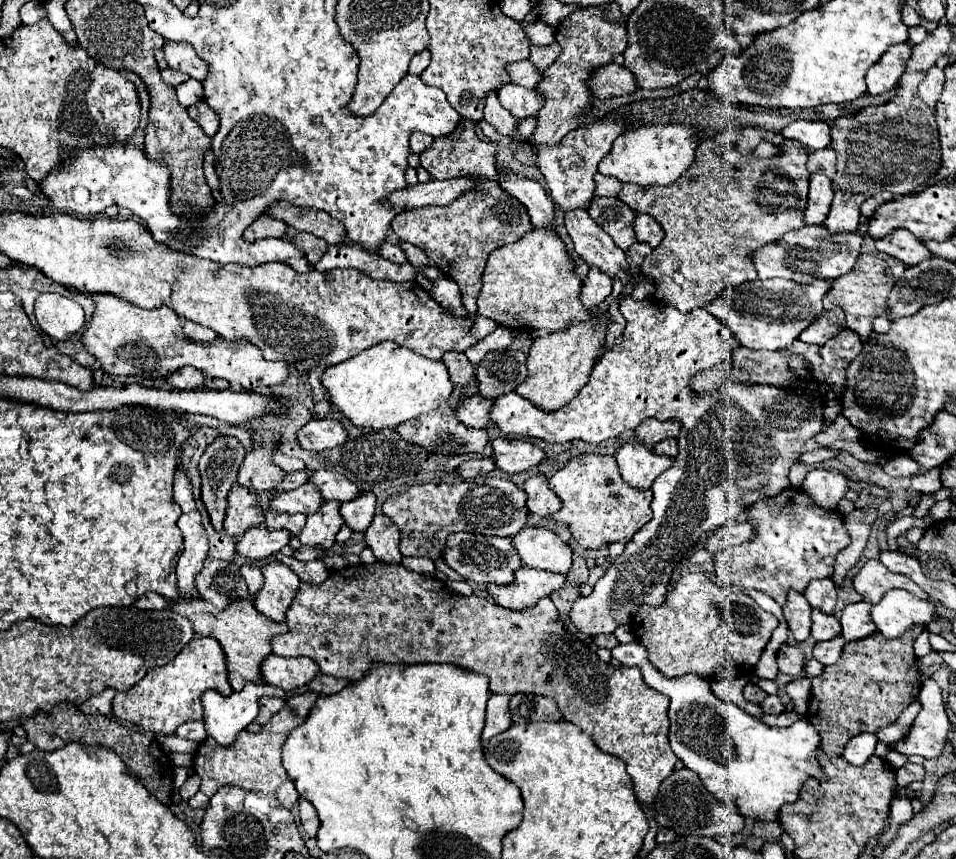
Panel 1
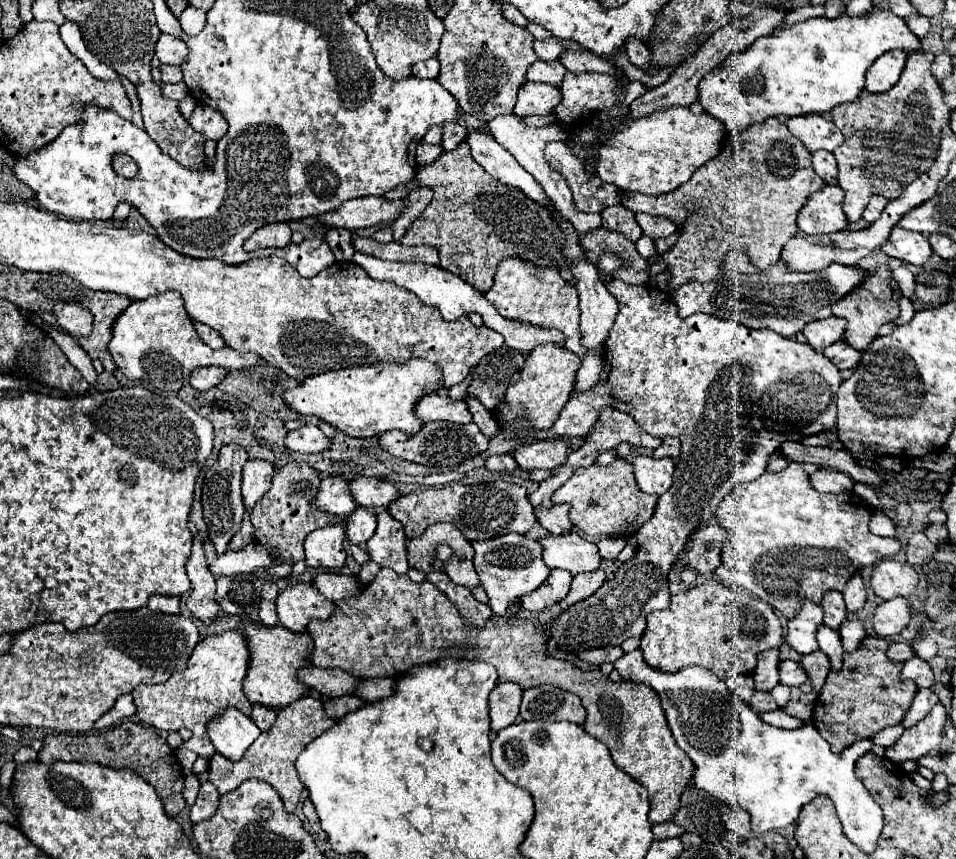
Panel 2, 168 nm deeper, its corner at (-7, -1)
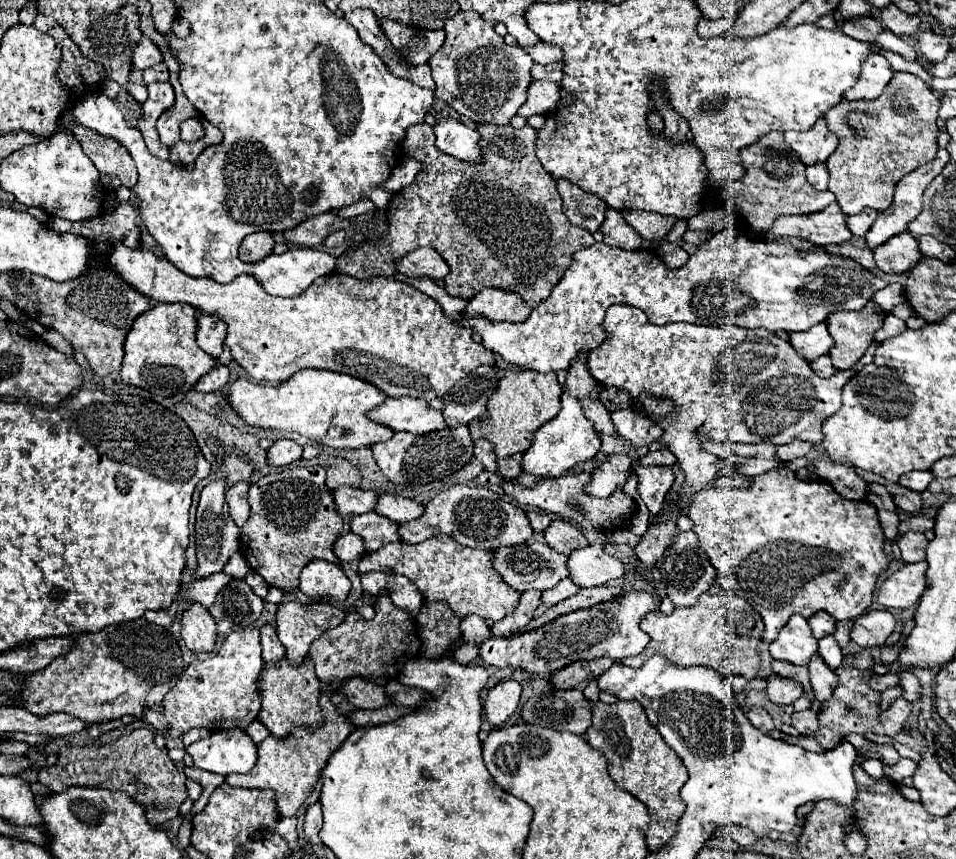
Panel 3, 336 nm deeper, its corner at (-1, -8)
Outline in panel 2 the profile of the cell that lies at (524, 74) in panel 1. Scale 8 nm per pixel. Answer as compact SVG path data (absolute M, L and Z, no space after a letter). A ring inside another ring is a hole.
M537 60L537 62L531 64L527 80L529 82L543 82L543 84L555 84L555 86L559 86L563 76L565 76L565 72L567 72L567 68L559 60L553 60L553 62Z

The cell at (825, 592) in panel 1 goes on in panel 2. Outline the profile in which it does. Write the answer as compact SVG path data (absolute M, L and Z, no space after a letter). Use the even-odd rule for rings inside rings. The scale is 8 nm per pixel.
M827 592L823 596L821 608L825 612L825 626L829 626L831 630L837 630L841 626L841 622L847 618L847 610L845 610L845 602L843 602L843 594L841 592Z

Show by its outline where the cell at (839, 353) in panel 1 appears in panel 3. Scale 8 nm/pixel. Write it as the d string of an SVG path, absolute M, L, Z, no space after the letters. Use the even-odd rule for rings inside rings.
M823 355L821 359L815 359L815 361L811 363L811 367L813 367L813 371L815 371L819 377L831 377L831 375L835 375L833 363L831 363L831 357L829 357L829 355Z

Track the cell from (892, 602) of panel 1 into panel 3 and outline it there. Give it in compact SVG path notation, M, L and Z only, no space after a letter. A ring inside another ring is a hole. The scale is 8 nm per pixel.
M877 609L877 611L865 613L865 615L855 619L851 639L859 647L869 649L869 647L883 645L885 639L893 633L893 629L895 629L893 613L887 609Z

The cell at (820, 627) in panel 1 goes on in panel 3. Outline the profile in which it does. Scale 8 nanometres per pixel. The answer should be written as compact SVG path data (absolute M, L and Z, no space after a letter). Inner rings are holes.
M815 653L809 661L809 675L811 675L811 685L813 685L813 691L815 691L815 697L819 701L827 701L829 695L833 693L833 689L837 687L837 677L825 665L825 661L821 661L819 653Z

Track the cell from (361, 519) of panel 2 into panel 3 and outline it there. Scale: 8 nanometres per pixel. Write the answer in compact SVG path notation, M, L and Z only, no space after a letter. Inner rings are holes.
M345 533L341 535L335 545L333 545L333 553L341 559L341 561L353 561L353 559L359 559L365 549L363 549L363 541L361 537L357 537L355 533Z

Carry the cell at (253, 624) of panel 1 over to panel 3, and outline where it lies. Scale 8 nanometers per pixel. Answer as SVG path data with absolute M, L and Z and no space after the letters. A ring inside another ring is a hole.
M283 657L283 661L277 661L277 665L265 665L259 675L257 687L261 697L261 709L257 719L271 731L273 737L287 737L289 731L297 725L313 727L321 721L321 681L317 679L313 661L309 657L305 657L305 661L301 663L293 663L287 657Z

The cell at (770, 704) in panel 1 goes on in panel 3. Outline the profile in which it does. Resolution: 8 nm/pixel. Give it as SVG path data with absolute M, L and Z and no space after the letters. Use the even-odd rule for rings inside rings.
M813 709L807 711L795 711L791 715L791 725L801 733L801 735L813 735L817 731L817 713Z

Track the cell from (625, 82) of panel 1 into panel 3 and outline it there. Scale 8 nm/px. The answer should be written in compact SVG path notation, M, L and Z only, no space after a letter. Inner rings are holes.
M537 43L535 47L529 47L527 53L531 55L531 59L533 59L535 63L541 63L541 65L563 63L563 61L565 61L561 49L557 49L557 45L549 45L549 43Z

